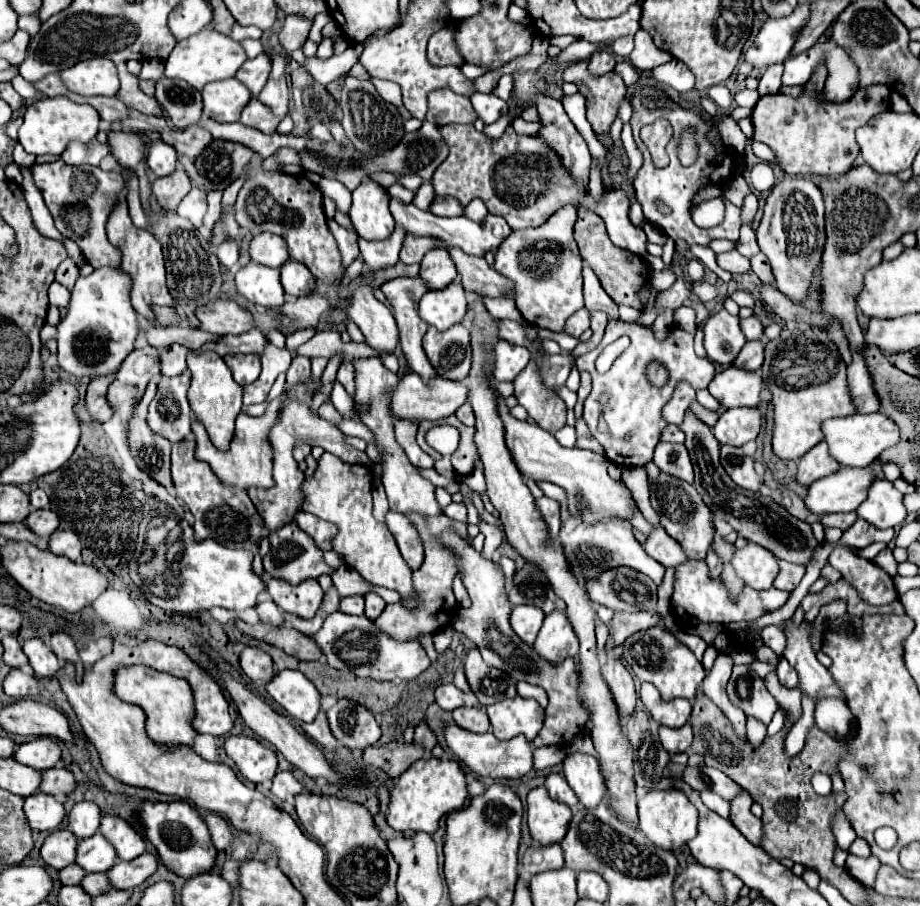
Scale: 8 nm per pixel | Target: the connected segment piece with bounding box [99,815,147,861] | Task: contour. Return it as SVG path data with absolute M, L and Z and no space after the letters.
M105 815L101 819L101 829L99 829L109 841L111 845L117 849L119 859L129 861L139 857L141 853L145 853L145 839L121 817L117 815Z

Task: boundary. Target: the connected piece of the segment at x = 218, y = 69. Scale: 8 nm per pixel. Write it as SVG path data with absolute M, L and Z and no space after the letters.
M205 27L201 33L189 37L187 41L179 41L175 45L175 49L171 51L171 55L165 61L165 77L183 79L191 87L201 91L211 81L221 81L221 79L235 77L237 69L245 63L245 59L247 59L247 55L245 55L243 47L237 41L233 41L231 37L227 37L227 35L223 35L215 29Z

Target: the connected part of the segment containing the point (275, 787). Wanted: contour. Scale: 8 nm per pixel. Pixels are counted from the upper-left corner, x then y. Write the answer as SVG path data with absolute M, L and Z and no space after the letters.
M279 771L275 777L273 777L273 785L271 785L271 793L277 795L279 799L287 799L291 795L297 795L301 793L301 783L293 777L291 771Z

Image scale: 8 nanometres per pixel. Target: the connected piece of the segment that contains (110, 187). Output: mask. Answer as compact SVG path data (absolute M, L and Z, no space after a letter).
M61 159L53 163L43 163L43 165L33 165L31 169L33 181L37 189L43 195L43 201L47 209L51 211L55 219L55 227L59 229L61 235L73 239L85 261L93 265L95 269L99 267L119 267L121 265L121 251L109 243L105 235L105 223L107 217L113 209L113 203L117 201L119 191L125 187L123 175L119 171L103 171L93 165L67 165Z

